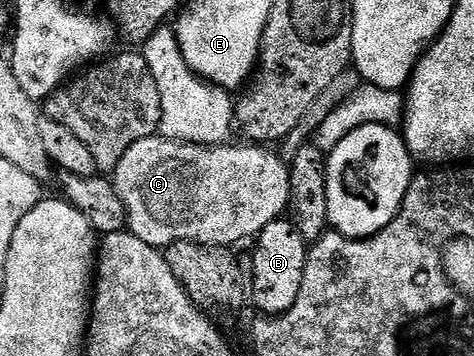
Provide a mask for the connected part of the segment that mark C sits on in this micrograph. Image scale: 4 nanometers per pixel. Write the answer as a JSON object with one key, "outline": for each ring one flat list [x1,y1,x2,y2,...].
{"outline":[[160,135,139,139,139,143,135,143,135,147,131,147,131,151,127,151,127,155,123,155,123,159,119,159,116,169,111,174,113,187,119,195,119,199,123,199,128,232,134,233,139,239,143,239,143,243,147,243,151,247,162,251,171,243,179,243,180,241,190,241,200,245,237,247,240,241,245,241,248,237,249,240,256,238,257,234,263,231,263,227,267,227,267,223,278,220,289,207,289,167,280,161,276,152,271,151,271,153,268,153,265,150,268,148,262,147,260,144,233,144,189,145,186,141,173,141,170,137,162,137]]}

